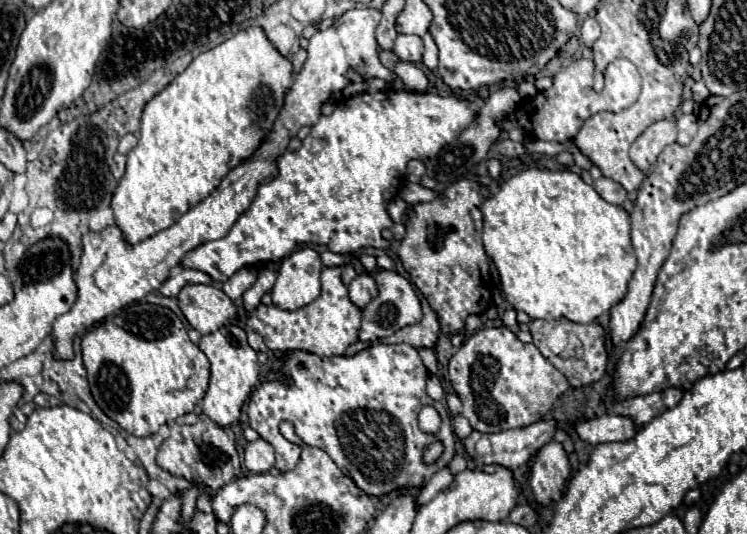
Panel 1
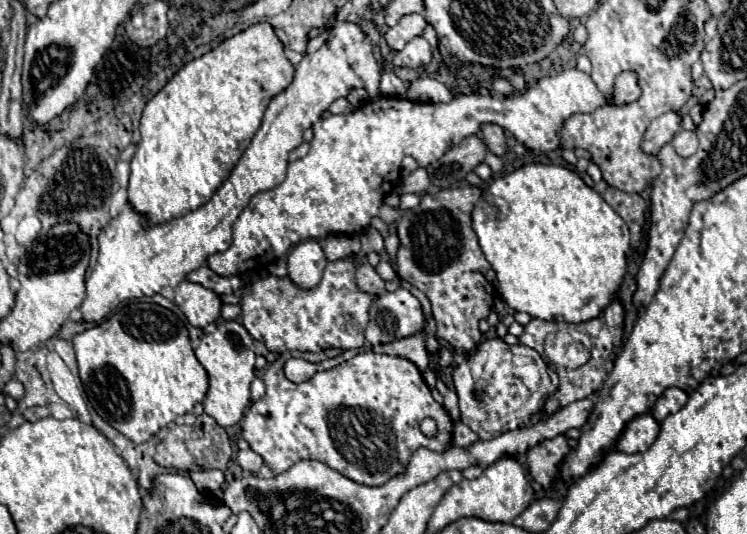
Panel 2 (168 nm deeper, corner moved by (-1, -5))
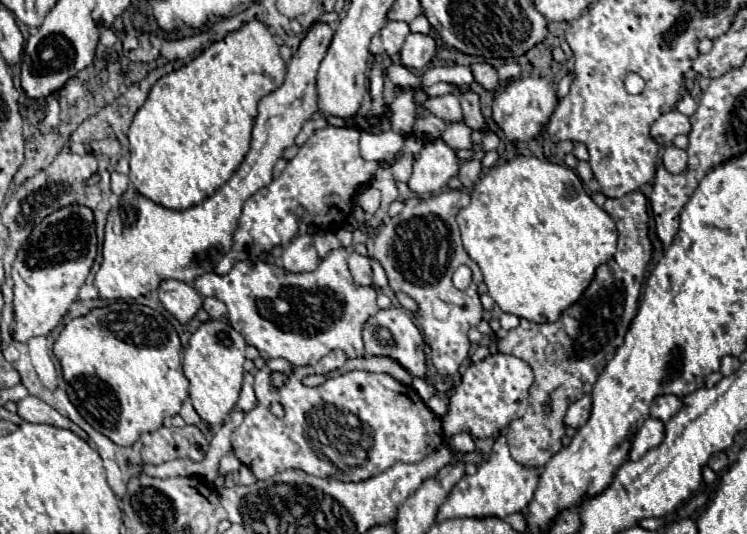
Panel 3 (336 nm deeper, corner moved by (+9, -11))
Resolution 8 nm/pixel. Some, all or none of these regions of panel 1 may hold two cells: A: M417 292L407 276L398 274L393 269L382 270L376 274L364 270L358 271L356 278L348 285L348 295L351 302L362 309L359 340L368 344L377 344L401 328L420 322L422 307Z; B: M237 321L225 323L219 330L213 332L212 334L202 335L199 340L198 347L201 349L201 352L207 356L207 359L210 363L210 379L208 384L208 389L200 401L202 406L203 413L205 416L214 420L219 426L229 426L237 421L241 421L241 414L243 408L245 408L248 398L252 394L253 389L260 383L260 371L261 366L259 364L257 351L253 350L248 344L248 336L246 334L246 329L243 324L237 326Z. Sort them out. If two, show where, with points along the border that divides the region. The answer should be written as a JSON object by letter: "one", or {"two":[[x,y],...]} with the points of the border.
{"A":{"two":[[372,274],[378,291],[363,309]]},"B":"one"}

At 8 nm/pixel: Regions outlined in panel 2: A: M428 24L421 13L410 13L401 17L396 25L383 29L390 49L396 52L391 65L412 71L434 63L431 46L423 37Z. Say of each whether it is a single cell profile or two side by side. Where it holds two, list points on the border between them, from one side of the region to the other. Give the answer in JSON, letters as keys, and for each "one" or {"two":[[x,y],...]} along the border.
{"A":{"two":[[422,36],[414,36],[396,52]]}}

